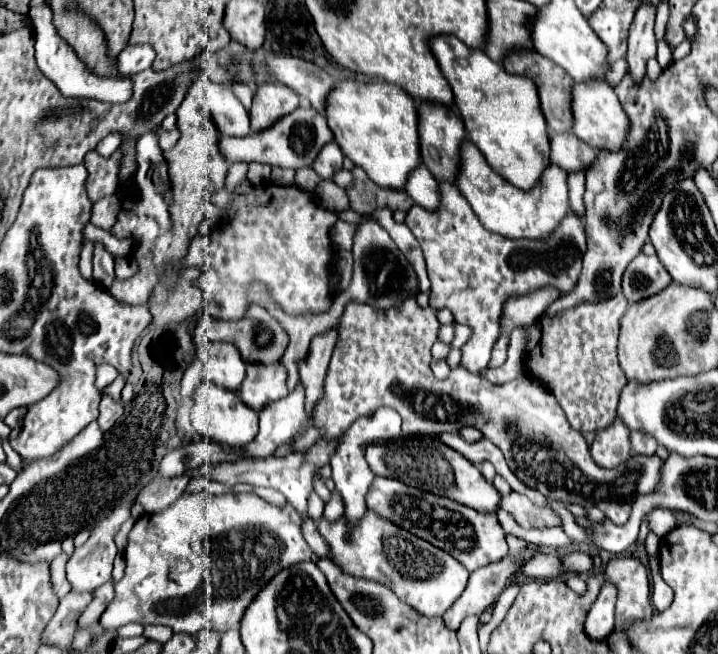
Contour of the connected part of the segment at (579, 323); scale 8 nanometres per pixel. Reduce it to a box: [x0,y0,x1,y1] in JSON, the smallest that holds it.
[524,294,628,432]

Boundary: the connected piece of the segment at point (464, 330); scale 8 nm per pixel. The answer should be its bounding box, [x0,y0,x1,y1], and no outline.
[452,324,470,348]

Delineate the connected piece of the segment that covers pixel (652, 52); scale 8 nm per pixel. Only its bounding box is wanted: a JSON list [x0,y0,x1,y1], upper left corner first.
[626,4,656,82]

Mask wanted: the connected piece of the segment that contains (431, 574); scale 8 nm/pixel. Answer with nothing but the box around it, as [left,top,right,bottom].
[318,510,468,616]

